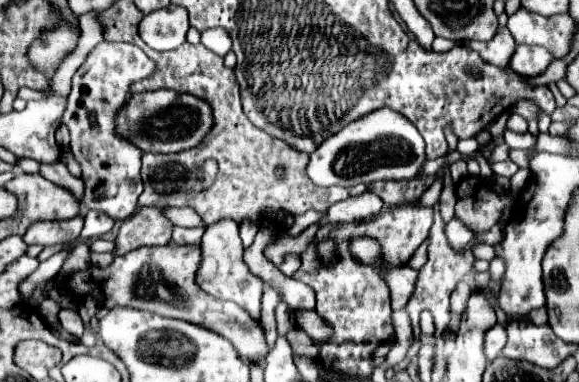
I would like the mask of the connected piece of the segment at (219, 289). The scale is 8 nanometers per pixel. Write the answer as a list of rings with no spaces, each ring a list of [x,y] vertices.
[[[221,219],[221,221],[209,225],[203,233],[201,251],[203,251],[203,261],[197,271],[199,287],[203,287],[203,291],[209,295],[213,295],[217,299],[233,301],[233,303],[245,307],[253,317],[259,317],[263,281],[259,277],[255,277],[241,259],[243,245],[239,239],[239,225],[231,219]]]

